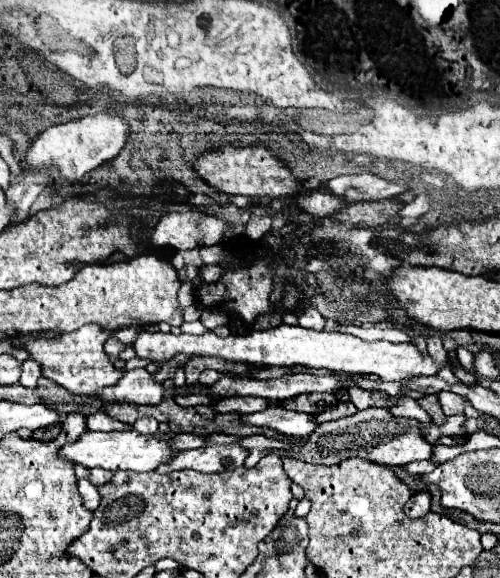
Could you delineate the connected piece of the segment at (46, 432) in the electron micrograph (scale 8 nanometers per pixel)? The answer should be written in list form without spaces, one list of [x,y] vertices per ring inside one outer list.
[[[58,422],[58,424],[54,424],[54,426],[49,426],[34,431],[31,437],[38,441],[48,442],[55,439],[60,432],[62,432],[62,424]]]

